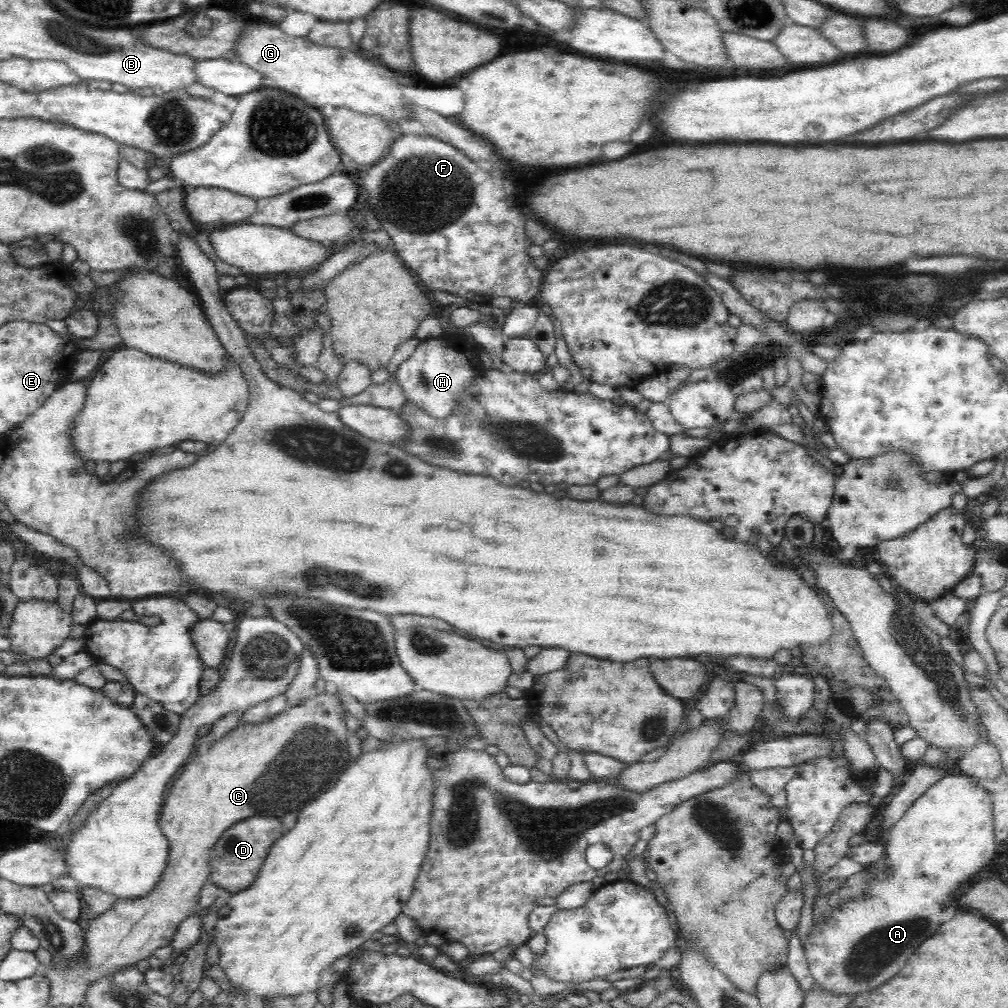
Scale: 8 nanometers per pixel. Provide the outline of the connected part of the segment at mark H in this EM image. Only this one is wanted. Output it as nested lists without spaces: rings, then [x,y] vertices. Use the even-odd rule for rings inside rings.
[[[440,337],[422,339],[395,373],[393,379],[402,387],[406,402],[422,409],[428,416],[435,419],[445,419],[459,407],[465,392],[476,379],[476,365],[479,364],[479,354],[472,350],[462,352],[452,340]]]

